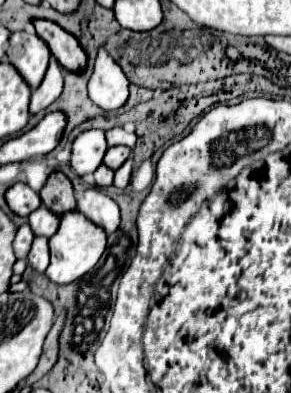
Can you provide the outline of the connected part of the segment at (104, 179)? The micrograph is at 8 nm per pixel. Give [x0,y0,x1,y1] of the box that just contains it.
[94,165,114,187]

